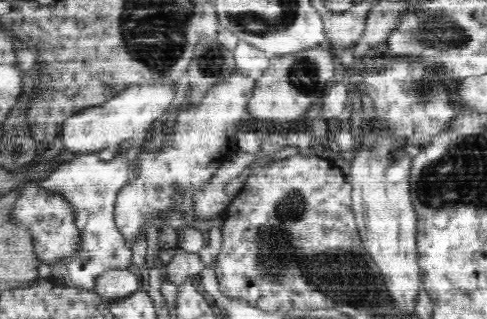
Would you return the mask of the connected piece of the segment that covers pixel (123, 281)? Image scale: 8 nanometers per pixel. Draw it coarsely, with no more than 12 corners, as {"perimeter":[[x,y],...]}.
{"perimeter":[[134,270],[105,272],[94,290],[112,302],[140,289]]}

